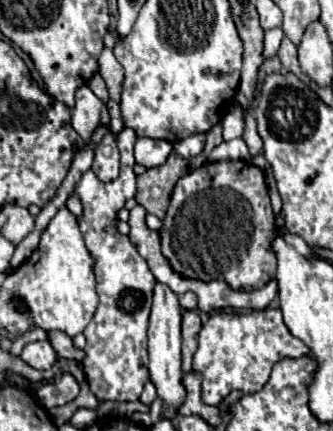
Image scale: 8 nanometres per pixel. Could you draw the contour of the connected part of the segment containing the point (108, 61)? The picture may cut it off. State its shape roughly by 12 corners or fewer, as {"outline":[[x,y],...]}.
{"outline":[[110,48],[98,58],[112,100],[120,102],[124,70]]}

